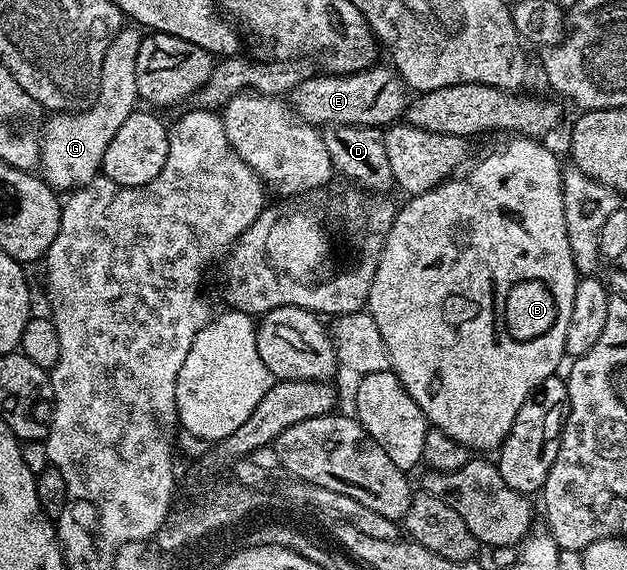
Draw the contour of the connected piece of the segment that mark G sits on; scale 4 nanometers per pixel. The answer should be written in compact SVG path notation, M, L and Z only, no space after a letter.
M138 29L135 30L119 30L117 36L113 36L109 48L105 48L99 93L90 105L74 112L52 113L48 117L51 119L48 120L47 127L41 130L38 169L43 181L52 190L78 190L100 177L109 140L117 136L117 128L121 128L121 124L125 124L125 120L129 120L129 116L135 113L140 101L137 92L137 52L141 52L144 39L144 35Z

